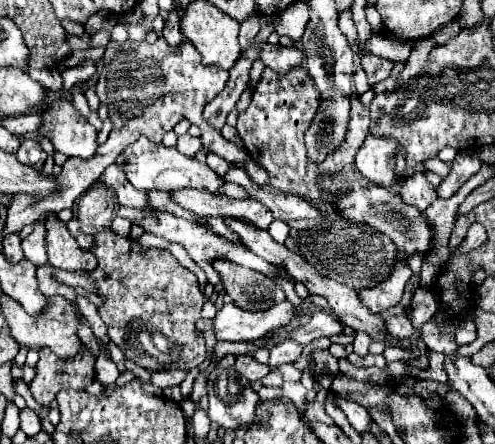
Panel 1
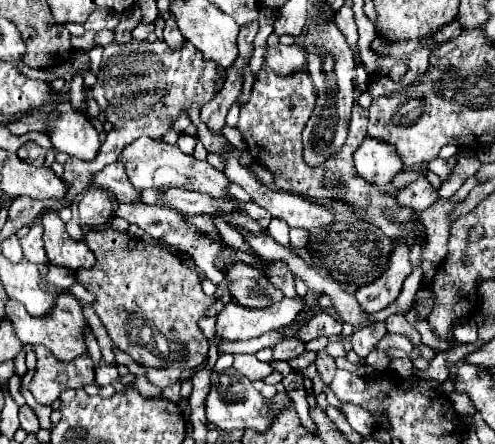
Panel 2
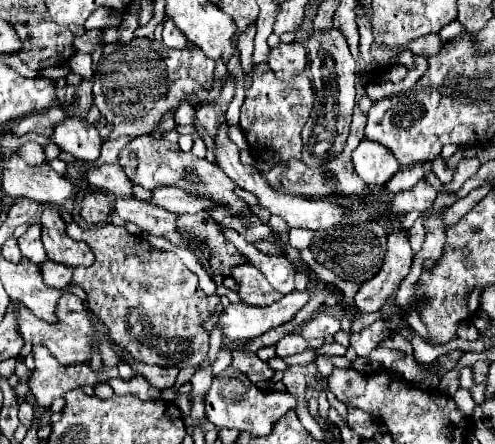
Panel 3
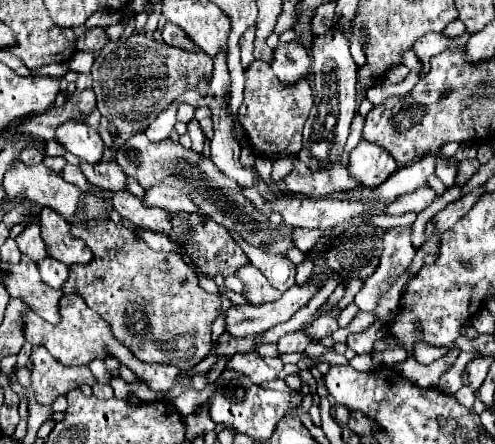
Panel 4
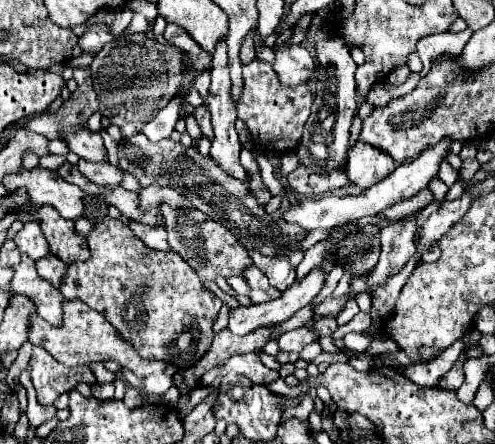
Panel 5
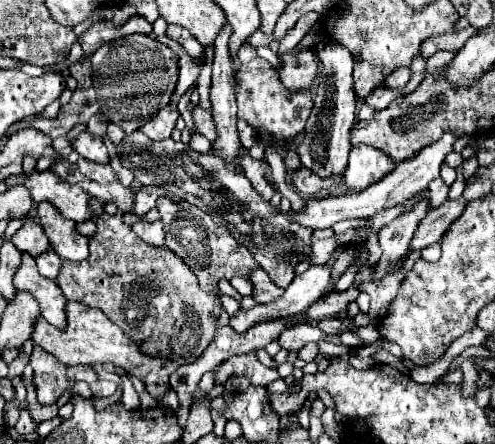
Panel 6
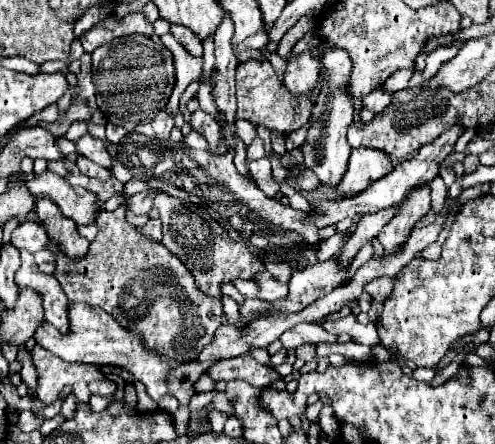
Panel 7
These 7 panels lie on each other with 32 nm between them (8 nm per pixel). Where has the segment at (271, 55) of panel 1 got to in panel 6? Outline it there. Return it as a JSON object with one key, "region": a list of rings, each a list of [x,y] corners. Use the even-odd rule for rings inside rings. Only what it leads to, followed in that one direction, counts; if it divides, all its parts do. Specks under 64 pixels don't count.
{"region":[[[290,50],[286,54],[278,54],[282,68],[280,80],[290,92],[310,90],[312,80],[316,80],[318,64],[314,50]]]}

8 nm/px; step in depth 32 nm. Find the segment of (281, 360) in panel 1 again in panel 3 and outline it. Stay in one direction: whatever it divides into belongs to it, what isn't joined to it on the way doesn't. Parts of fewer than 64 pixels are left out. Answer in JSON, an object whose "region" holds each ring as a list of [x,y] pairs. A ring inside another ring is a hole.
{"region":[[[292,332],[292,334],[286,334],[278,344],[276,344],[276,354],[282,358],[282,356],[290,356],[290,354],[296,354],[296,352],[304,352],[306,350],[306,338],[300,334],[300,332]]]}

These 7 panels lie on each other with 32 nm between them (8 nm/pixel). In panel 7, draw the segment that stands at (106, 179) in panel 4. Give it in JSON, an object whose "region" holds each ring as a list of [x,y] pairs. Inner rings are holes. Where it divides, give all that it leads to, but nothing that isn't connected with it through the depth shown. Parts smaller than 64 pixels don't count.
{"region":[[[78,156],[78,160],[76,160],[76,166],[80,168],[80,172],[84,172],[84,174],[86,174],[86,176],[90,176],[90,178],[106,180],[106,178],[110,178],[110,176],[112,176],[112,172],[110,172],[110,170],[106,170],[106,168],[100,168],[98,164],[94,164],[92,160],[88,160],[88,158],[84,158],[84,156]]]}

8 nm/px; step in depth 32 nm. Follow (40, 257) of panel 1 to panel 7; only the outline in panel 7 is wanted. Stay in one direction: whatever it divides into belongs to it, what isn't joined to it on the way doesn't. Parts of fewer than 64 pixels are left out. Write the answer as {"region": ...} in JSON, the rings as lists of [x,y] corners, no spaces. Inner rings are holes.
{"region":[[[28,220],[28,222],[22,222],[14,232],[12,232],[12,244],[16,248],[24,248],[28,252],[38,252],[42,248],[46,248],[48,244],[48,234],[44,232],[44,226],[34,222],[34,220]]]}

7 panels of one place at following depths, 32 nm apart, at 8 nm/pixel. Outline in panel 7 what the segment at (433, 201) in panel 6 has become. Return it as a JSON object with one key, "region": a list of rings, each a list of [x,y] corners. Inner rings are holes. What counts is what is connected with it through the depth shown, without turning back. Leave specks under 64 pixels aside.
{"region":[[[436,176],[436,178],[430,182],[430,187],[432,210],[434,210],[436,214],[440,214],[440,210],[442,210],[445,200],[448,197],[448,187],[440,176]]]}

